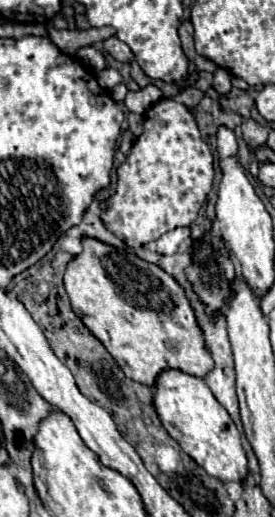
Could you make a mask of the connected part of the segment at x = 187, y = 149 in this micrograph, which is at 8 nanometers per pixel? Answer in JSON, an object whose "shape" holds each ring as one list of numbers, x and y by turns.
{"shape":[[161,99,145,113,145,129,141,137,135,139,131,153,127,155,127,161,117,169,117,191,109,201,101,203,103,209,101,219,107,225,107,229,115,233,127,247,137,249,149,241,159,239,163,233,175,227,191,225,197,219,211,187,213,187,213,157,199,135,191,111,173,99]]}

